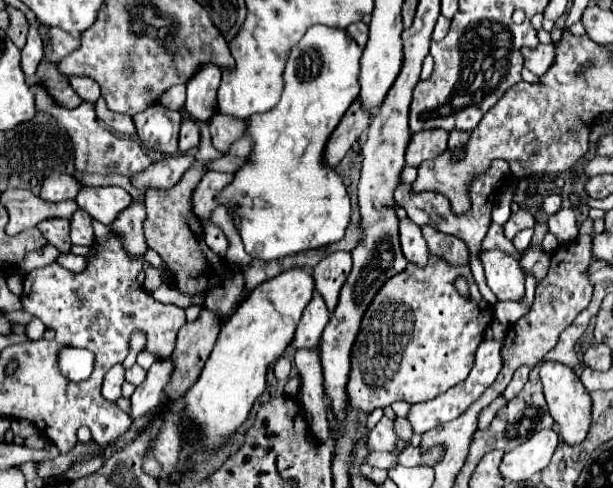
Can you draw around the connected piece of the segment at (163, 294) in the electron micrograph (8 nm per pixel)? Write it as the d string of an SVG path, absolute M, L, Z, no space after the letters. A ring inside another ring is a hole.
M161 285L155 293L153 293L153 299L155 301L161 301L161 303L175 303L183 309L187 309L189 305L201 305L205 301L203 295L195 295L195 297L189 297L189 295L183 295L179 293L175 287L171 285Z

